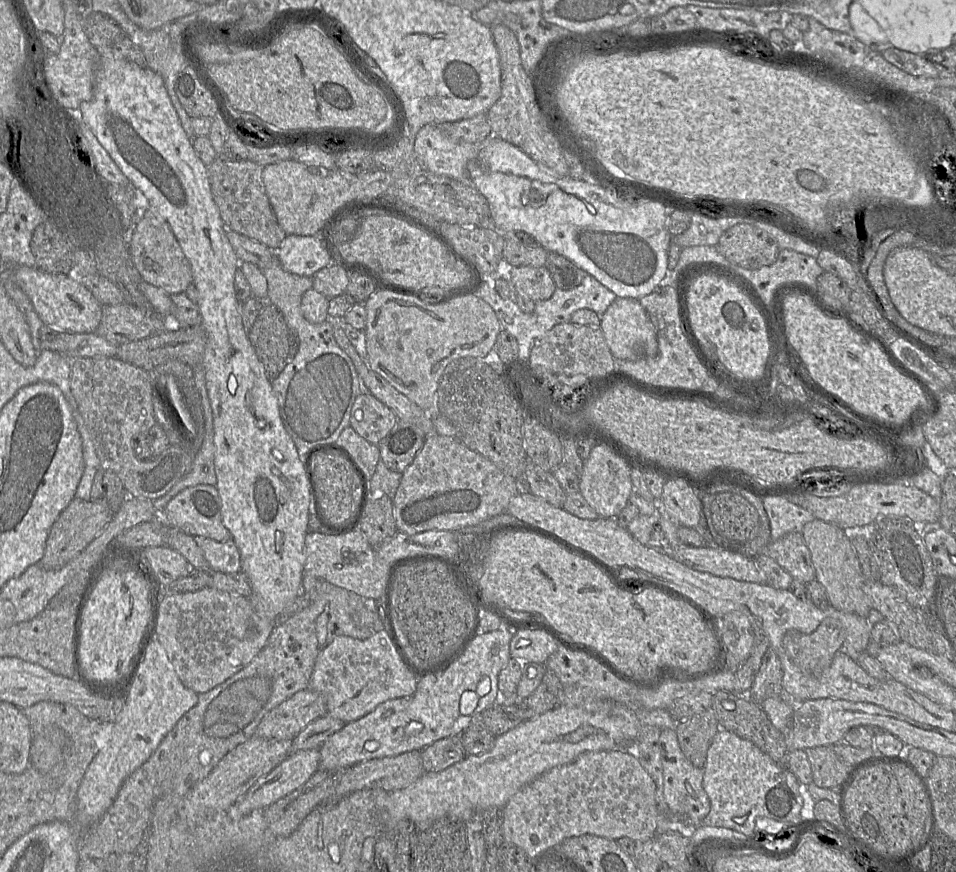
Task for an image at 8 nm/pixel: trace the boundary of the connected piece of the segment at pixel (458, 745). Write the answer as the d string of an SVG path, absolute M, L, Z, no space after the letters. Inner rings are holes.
M459 736L441 738L420 751L424 770L429 772L443 770L466 756Z

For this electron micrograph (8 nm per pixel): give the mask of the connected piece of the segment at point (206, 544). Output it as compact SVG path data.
M195 537L210 566L219 572L238 573L241 571L241 557L234 540L215 541L204 537Z

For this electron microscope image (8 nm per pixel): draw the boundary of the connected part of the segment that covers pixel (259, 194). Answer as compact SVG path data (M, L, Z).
M219 158L207 166L213 200L227 229L278 249L286 233L278 224L262 180L263 166L249 160L230 161Z

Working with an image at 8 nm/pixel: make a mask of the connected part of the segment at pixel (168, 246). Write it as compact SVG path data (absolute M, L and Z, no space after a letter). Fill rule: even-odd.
M147 209L134 231L126 237L131 260L143 281L163 289L168 294L183 293L193 283L193 277L175 235L156 211Z

